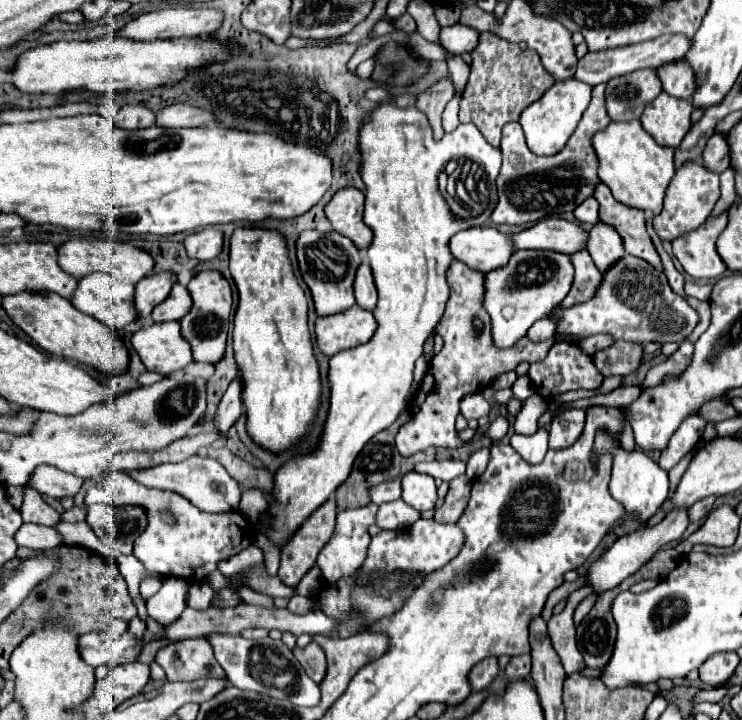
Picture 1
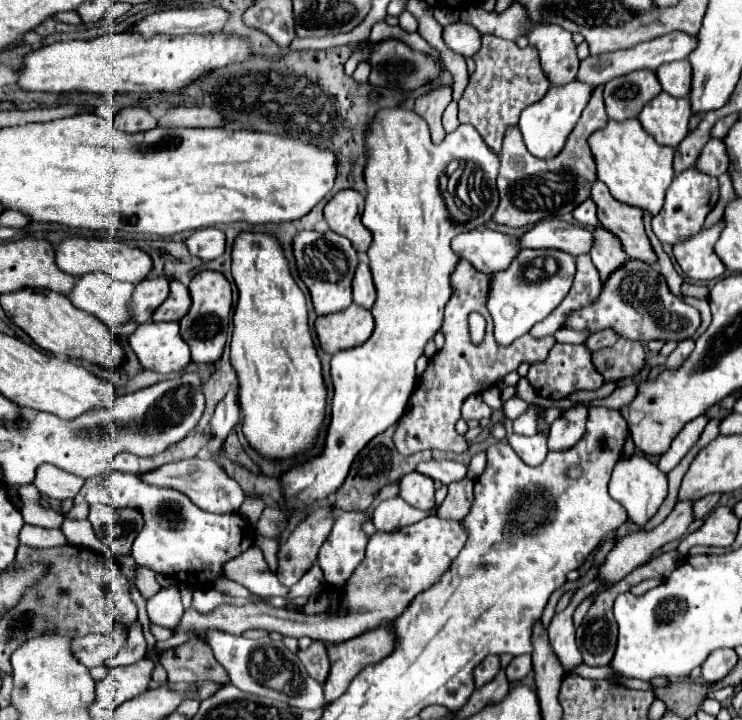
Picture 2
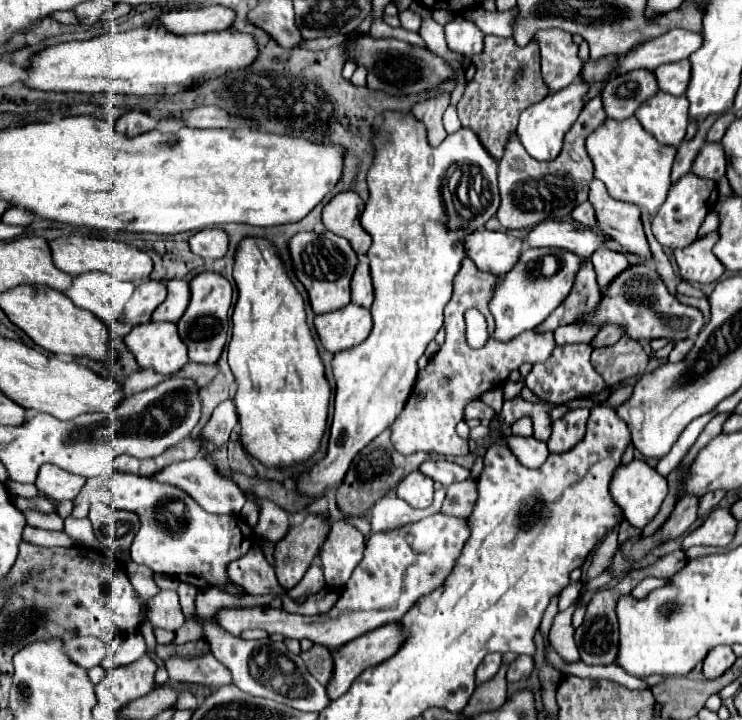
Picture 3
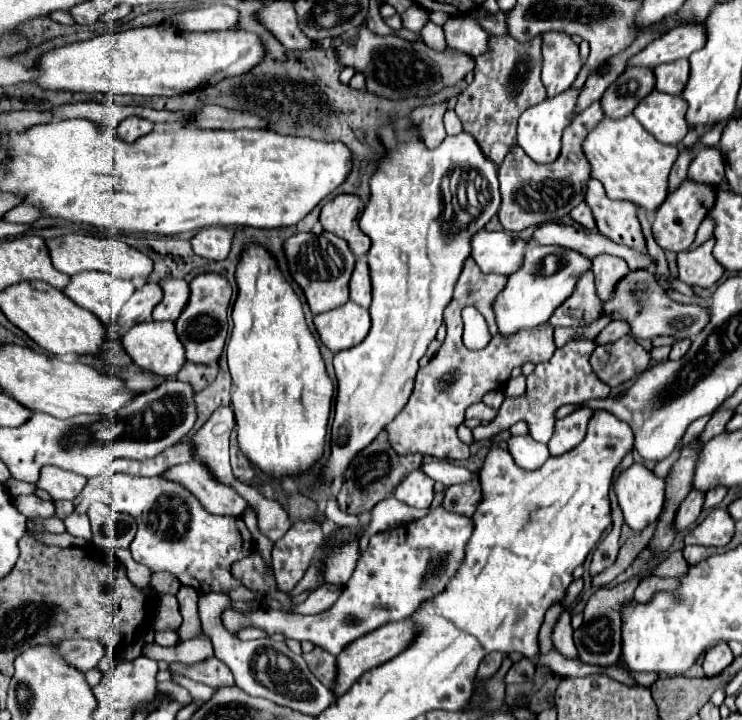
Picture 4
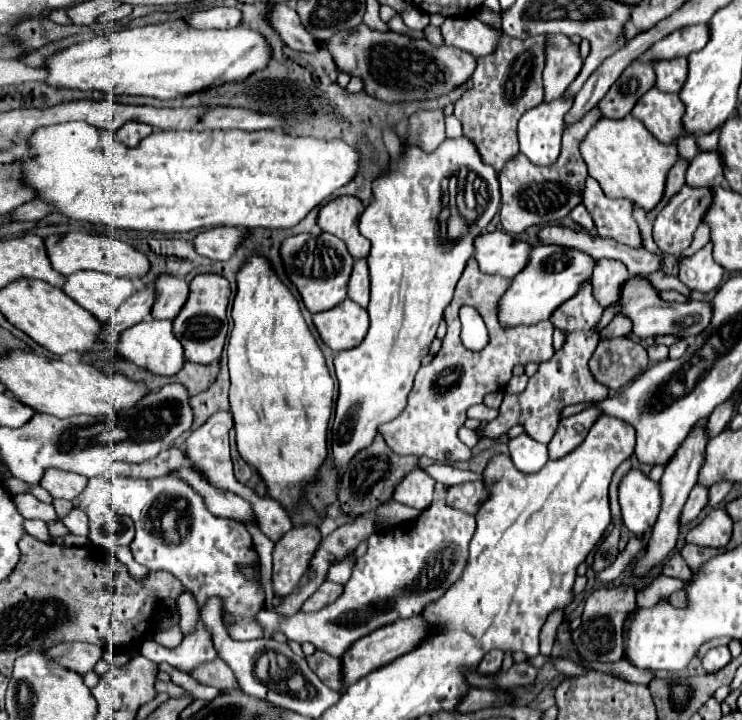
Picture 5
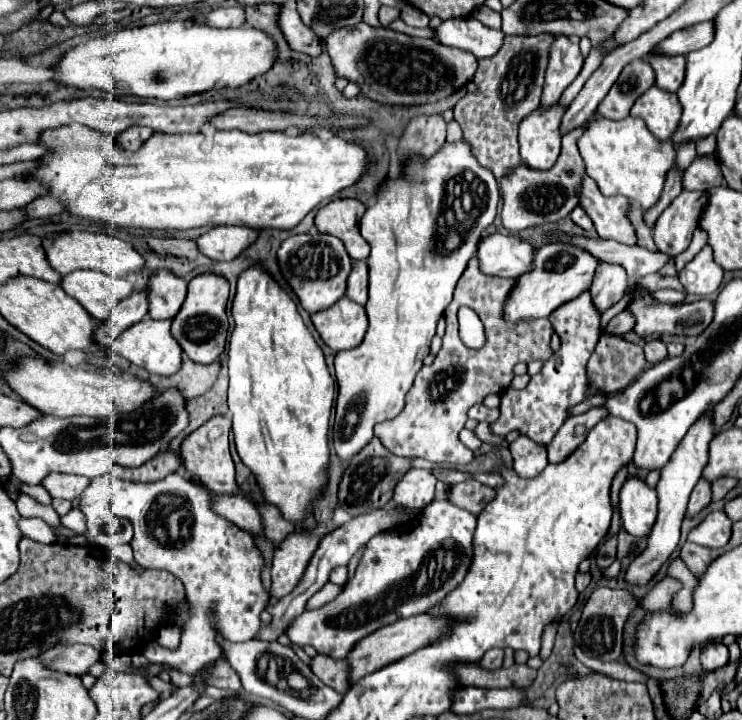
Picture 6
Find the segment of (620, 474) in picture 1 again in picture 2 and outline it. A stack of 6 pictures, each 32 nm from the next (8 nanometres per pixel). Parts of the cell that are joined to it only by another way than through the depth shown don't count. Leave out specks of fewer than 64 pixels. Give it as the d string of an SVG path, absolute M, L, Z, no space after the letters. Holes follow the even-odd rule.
M634 454L630 460L624 460L624 458L618 460L612 472L612 480L610 480L610 496L622 504L622 508L628 512L628 518L636 526L642 528L658 512L666 494L668 494L666 474L662 474L658 466L654 466L646 456Z

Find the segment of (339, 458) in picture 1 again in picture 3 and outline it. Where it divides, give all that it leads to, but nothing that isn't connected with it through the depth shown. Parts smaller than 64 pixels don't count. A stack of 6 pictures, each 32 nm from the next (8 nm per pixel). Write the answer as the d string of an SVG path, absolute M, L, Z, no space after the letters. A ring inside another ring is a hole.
M412 114L384 116L384 124L380 126L380 132L376 132L376 144L380 144L380 152L376 152L376 160L368 172L370 198L360 216L362 228L372 236L368 260L370 260L370 274L374 284L374 302L370 306L374 326L370 336L360 346L334 354L332 368L336 378L336 394L334 394L334 420L330 428L328 454L310 472L298 478L298 490L312 498L336 488L346 476L354 456L364 446L368 446L382 430L386 430L388 424L392 424L392 420L396 420L396 416L404 410L404 404L408 402L408 396L412 394L416 382L418 358L424 354L426 346L434 340L436 332L442 328L442 312L452 298L454 276L458 274L460 264L466 256L466 250L456 250L456 242L462 240L466 234L472 234L478 228L482 228L496 214L500 204L498 184L496 184L498 162L492 160L488 152L484 152L484 146L480 144L476 134L472 134L466 128L446 136L446 140L440 146L432 148L426 142L424 124L414 120ZM452 164L476 166L480 174L484 174L490 188L490 196L484 212L476 220L472 220L470 228L460 228L460 232L448 232L448 228L444 228L444 200L440 200L442 174L446 174L446 170Z

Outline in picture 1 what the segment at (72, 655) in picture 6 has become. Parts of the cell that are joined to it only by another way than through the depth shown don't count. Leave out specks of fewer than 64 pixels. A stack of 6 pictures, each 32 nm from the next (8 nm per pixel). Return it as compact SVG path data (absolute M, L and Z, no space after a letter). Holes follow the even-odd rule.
M112 630L108 632L90 632L80 636L78 640L78 654L80 658L96 668L100 664L112 664L116 662L124 650L134 648L132 644L132 634L126 630L124 634L114 634Z

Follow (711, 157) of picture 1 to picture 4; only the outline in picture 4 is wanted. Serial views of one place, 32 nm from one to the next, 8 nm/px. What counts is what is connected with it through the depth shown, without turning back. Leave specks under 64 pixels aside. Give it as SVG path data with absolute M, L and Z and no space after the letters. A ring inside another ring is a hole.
M698 148L690 168L688 168L688 178L698 184L710 184L710 186L720 186L724 180L724 158L718 152L718 148Z

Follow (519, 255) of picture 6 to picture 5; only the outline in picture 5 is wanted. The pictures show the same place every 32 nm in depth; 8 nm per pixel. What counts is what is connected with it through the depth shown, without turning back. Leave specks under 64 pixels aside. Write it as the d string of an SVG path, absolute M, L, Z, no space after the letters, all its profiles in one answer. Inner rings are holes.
M492 232L480 234L480 238L476 238L474 248L474 258L478 260L480 270L484 274L514 278L526 268L532 246L508 232Z

